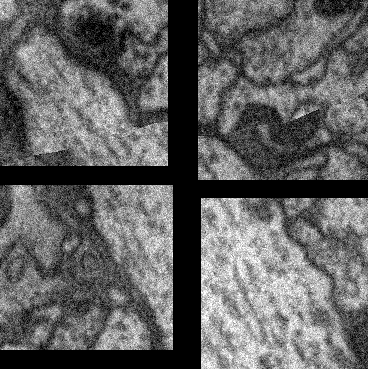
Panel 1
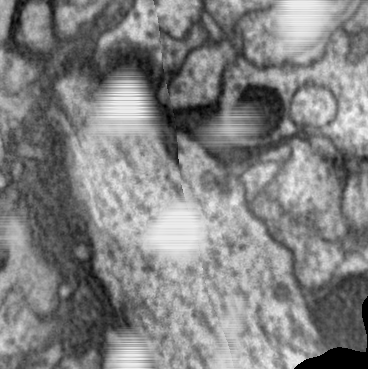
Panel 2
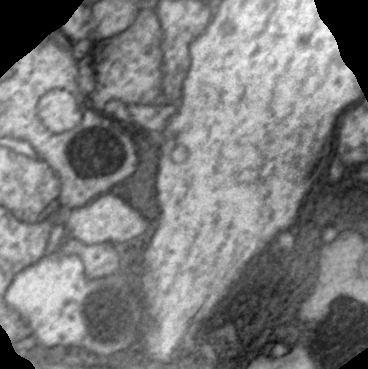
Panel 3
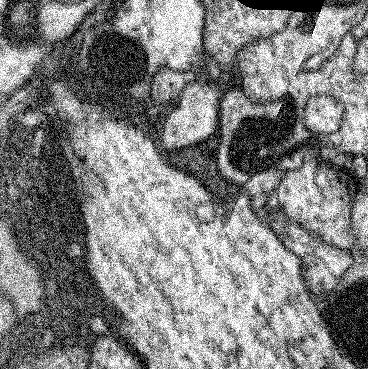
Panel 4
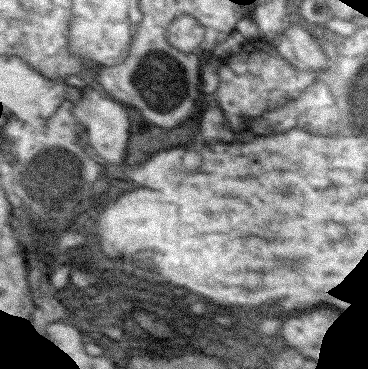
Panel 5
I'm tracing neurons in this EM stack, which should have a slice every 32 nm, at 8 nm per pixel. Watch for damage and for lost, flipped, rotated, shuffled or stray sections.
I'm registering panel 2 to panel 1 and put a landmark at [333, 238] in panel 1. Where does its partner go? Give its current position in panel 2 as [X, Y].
[295, 212]

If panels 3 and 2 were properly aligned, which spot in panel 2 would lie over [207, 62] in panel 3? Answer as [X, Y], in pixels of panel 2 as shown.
[266, 256]

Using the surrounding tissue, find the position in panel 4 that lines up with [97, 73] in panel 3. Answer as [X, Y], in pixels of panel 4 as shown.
[331, 165]

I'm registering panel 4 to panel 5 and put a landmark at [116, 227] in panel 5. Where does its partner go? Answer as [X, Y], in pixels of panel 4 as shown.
[105, 141]

